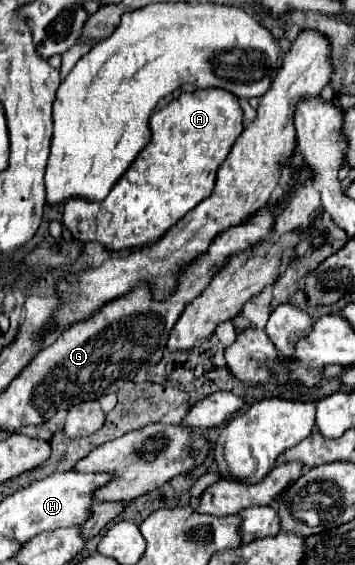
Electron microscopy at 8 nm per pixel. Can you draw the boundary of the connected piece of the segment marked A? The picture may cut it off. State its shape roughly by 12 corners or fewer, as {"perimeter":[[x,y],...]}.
{"perimeter":[[183,92],[105,200],[71,198],[73,238],[159,240],[213,192],[239,98]]}

